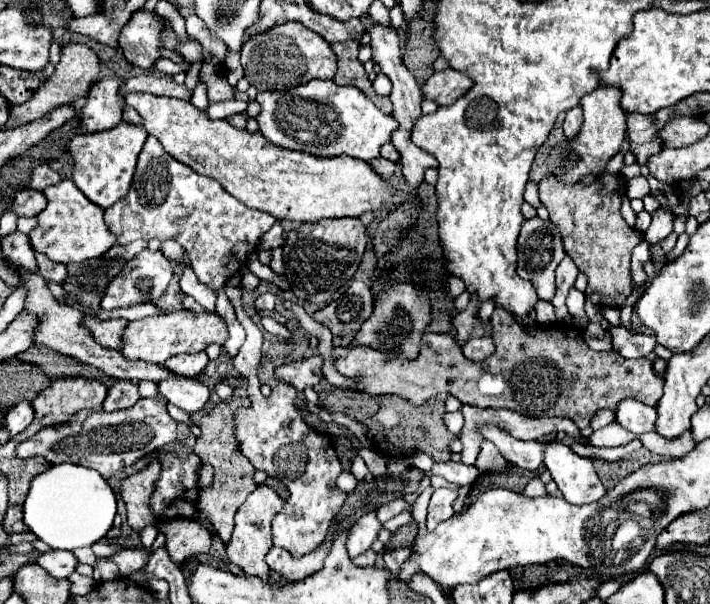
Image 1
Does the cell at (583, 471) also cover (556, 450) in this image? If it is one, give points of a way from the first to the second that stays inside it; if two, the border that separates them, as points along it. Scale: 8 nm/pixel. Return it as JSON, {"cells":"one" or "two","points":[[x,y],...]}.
{"cells":"one","points":[[569,465]]}

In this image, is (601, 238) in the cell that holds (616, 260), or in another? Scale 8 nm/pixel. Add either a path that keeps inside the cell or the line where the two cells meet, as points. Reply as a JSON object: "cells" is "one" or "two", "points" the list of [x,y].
{"cells":"one","points":[[612,247]]}

